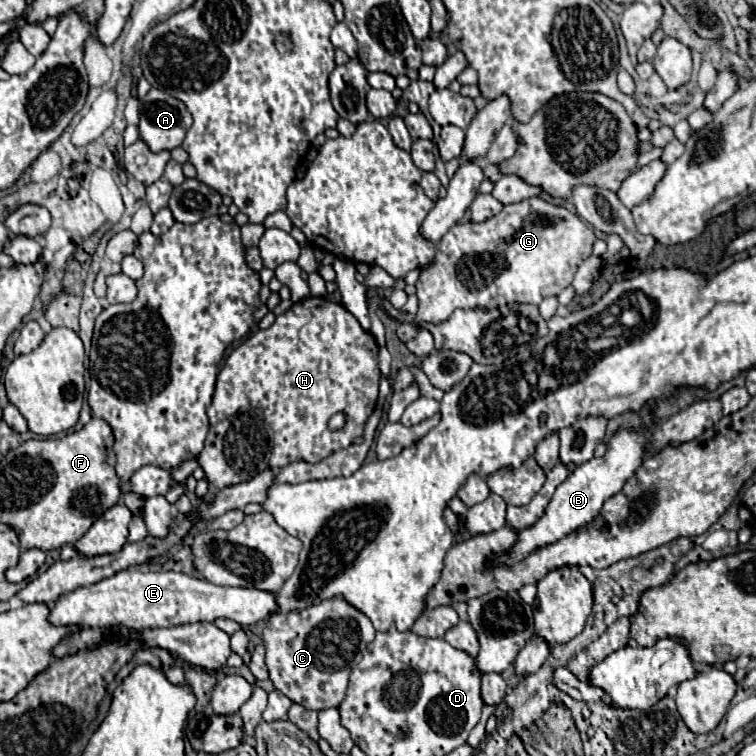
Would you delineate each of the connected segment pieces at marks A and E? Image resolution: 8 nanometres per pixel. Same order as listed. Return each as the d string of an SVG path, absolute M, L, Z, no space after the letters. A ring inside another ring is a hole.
M151 88L139 106L139 134L141 140L153 150L173 150L181 146L185 132L191 128L191 112L171 94Z
M125 570L97 584L77 588L69 596L61 596L51 610L49 620L57 626L79 624L83 628L125 626L131 630L169 628L193 622L215 622L217 618L235 620L241 626L251 626L277 612L277 592L243 586L217 586L197 576L181 572L139 572Z

